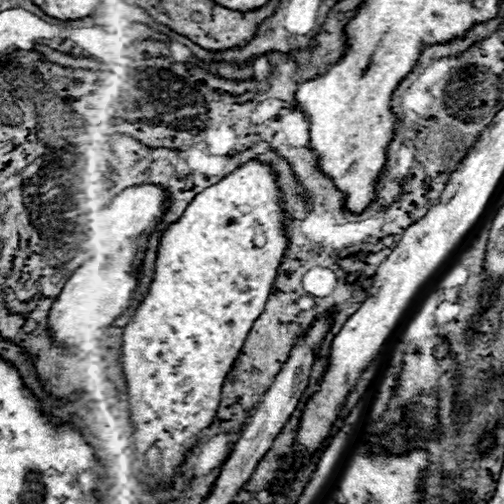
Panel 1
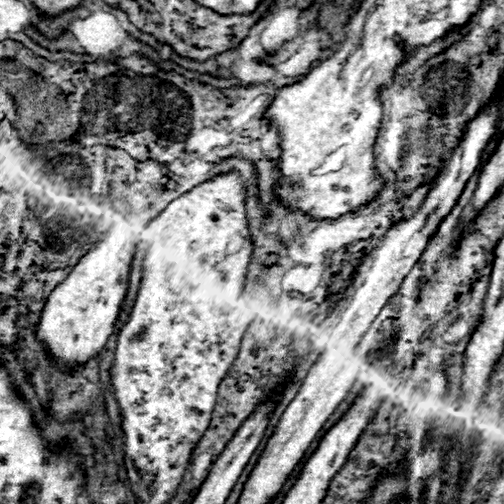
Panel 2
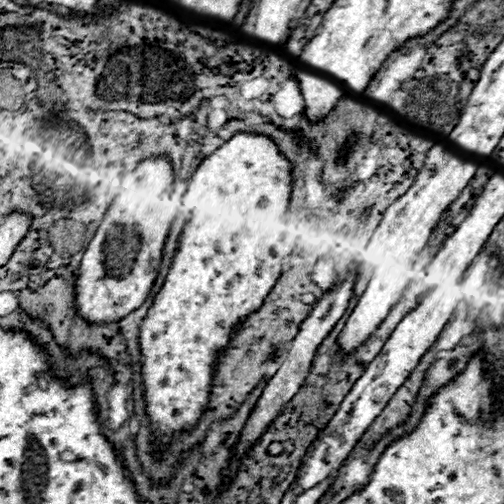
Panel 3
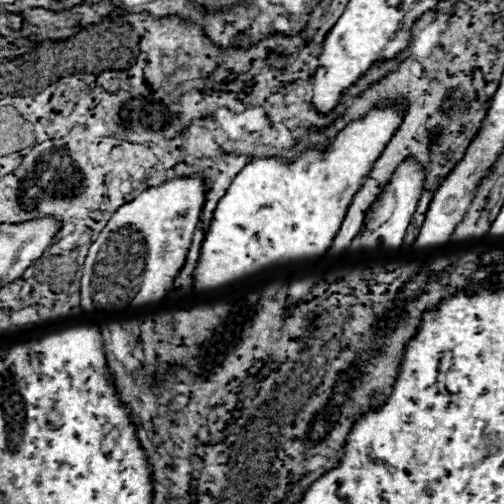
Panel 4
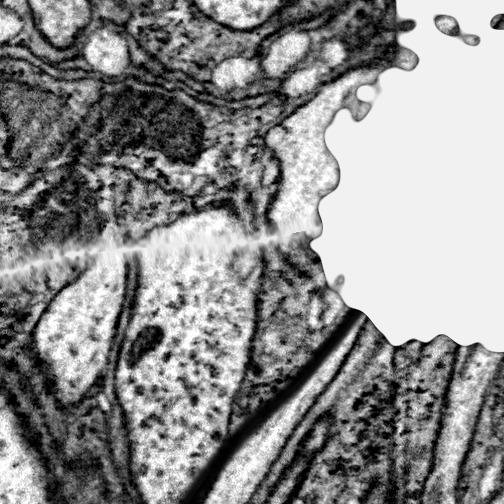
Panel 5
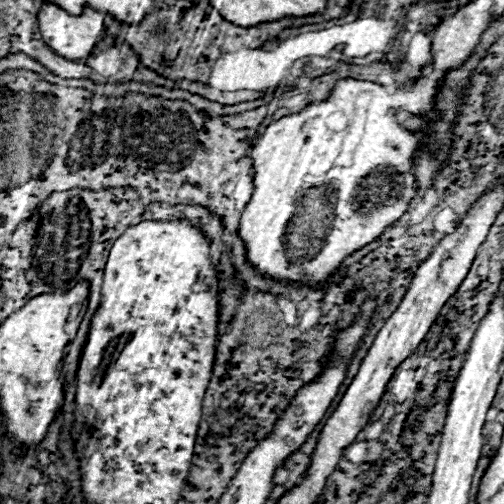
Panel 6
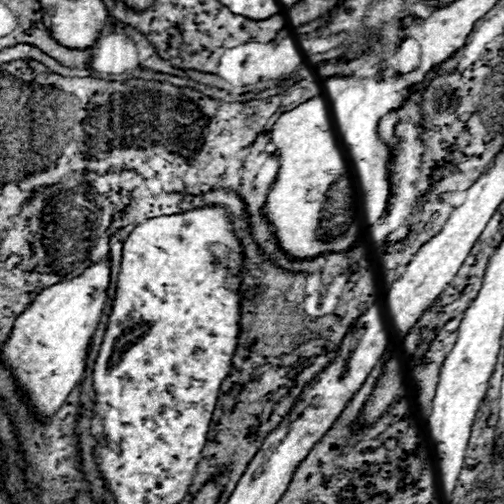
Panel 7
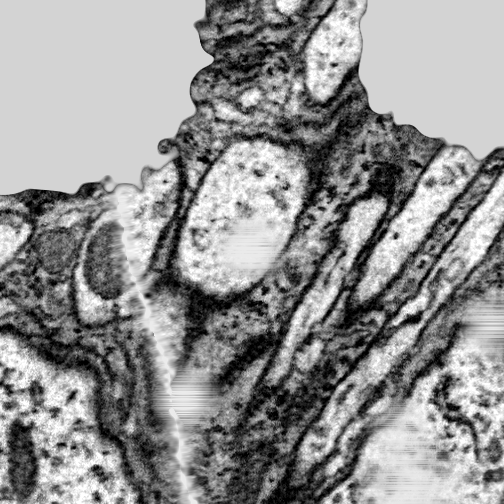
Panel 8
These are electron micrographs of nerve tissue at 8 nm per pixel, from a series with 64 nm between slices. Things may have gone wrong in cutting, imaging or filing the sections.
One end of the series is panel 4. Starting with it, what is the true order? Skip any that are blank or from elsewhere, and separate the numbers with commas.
4, 8, 3, 1, 2, 5, 7, 6

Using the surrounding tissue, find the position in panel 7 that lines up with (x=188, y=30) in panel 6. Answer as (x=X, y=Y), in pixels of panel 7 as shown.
(x=198, y=26)

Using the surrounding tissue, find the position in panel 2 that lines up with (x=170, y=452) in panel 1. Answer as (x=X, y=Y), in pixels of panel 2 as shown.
(x=166, y=458)

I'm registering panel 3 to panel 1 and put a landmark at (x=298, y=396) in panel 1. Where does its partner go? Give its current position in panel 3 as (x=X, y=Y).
(x=295, y=389)

